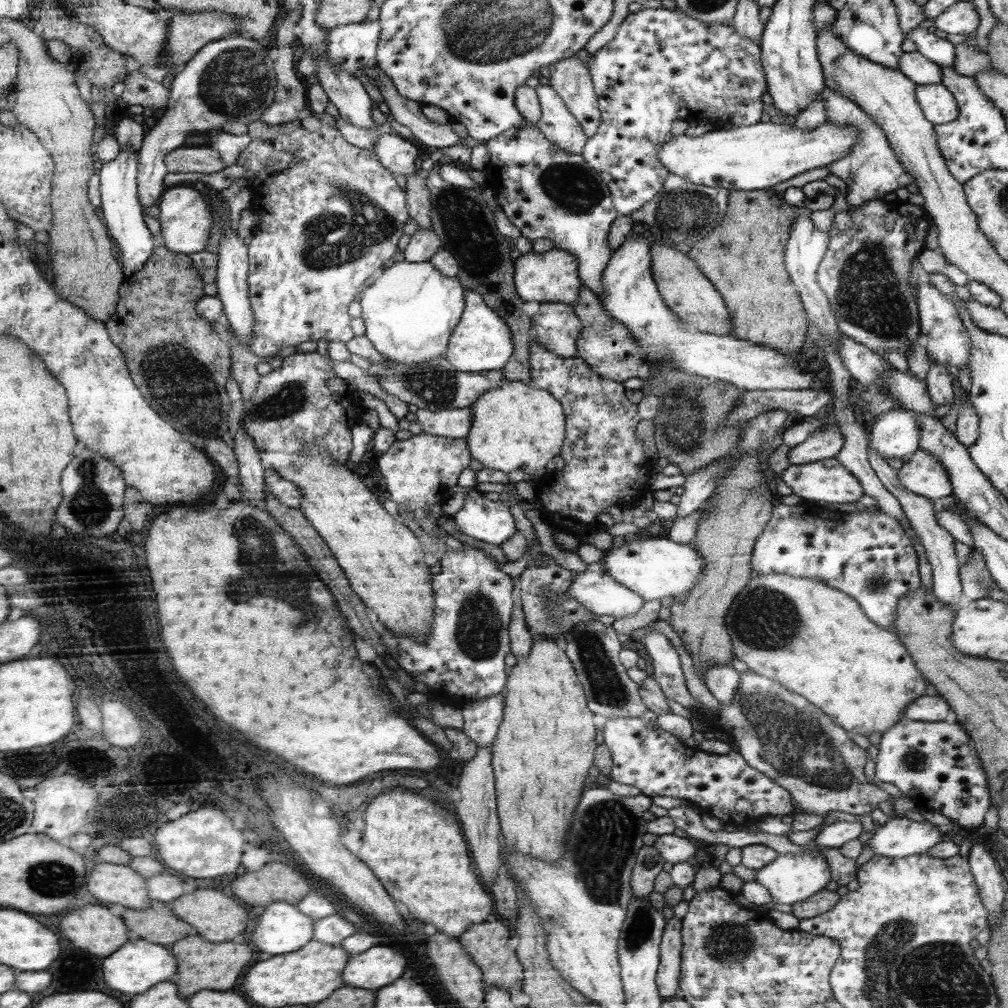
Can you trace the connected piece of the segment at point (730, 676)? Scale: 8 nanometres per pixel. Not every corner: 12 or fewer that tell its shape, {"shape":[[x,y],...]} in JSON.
{"shape":[[710,665],[704,684],[721,704],[731,703],[741,673],[730,665]]}

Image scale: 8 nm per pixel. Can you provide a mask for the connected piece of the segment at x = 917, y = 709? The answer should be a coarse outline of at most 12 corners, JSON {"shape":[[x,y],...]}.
{"shape":[[922,695],[901,720],[940,722],[952,719],[948,701]]}

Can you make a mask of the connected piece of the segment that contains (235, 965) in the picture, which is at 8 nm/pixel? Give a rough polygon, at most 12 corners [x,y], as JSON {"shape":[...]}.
{"shape":[[198,934],[170,950],[182,996],[232,990],[254,956],[248,944]]}

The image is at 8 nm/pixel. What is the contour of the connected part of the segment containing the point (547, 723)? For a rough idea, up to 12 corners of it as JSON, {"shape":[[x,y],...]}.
{"shape":[[534,635],[491,744],[502,844],[564,855],[597,750],[573,661]]}

